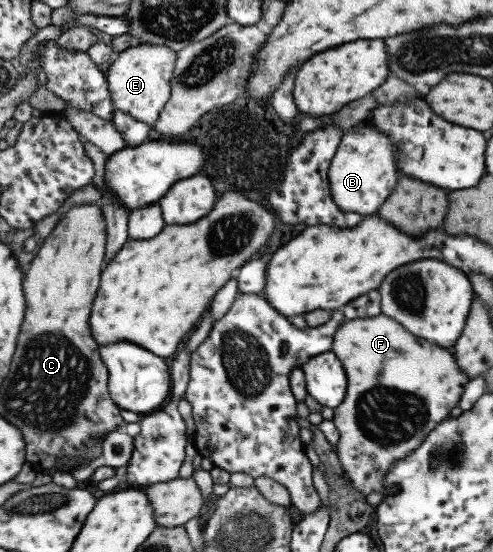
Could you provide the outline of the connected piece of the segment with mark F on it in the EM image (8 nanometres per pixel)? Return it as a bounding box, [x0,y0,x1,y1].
[330,313,468,496]

